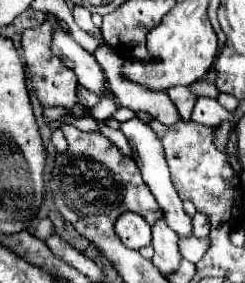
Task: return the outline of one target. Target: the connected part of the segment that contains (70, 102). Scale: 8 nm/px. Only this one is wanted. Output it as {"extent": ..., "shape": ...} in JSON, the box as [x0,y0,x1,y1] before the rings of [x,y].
{"extent":[22,16,78,112],"shape":[[[48,16],[38,28],[28,28],[22,32],[22,54],[26,60],[26,68],[30,74],[30,86],[36,92],[40,104],[44,108],[52,108],[52,106],[60,106],[66,112],[72,112],[76,106],[76,86],[78,86],[78,78],[76,74],[64,66],[64,62],[50,50],[50,42],[52,42],[52,34],[54,34],[54,26],[56,26],[58,18],[56,16]]]}

